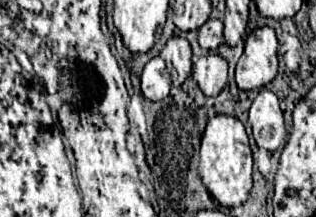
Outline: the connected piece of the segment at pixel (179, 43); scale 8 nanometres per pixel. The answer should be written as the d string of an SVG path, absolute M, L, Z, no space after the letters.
M175 35L165 43L161 51L161 59L167 63L167 71L171 73L175 85L181 85L191 75L191 67L193 67L191 57L193 53L187 39Z

